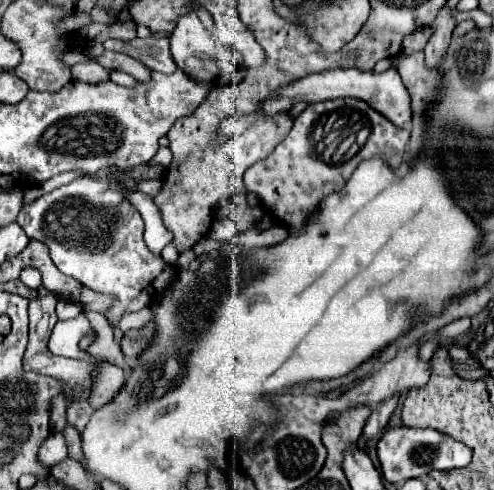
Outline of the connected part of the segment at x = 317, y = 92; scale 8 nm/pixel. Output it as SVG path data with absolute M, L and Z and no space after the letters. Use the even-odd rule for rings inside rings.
M334 68L334 70L326 70L326 72L318 72L318 74L308 74L302 80L296 80L294 84L286 84L286 86L280 86L278 90L274 90L260 104L256 116L270 118L274 114L292 110L300 102L314 104L314 102L322 102L322 100L330 100L330 98L344 98L344 96L352 96L352 98L360 98L360 100L368 102L374 110L378 110L382 116L386 116L392 124L396 124L400 128L408 126L412 120L410 96L406 94L406 88L404 88L396 68L388 68L386 72L362 72L358 68Z

